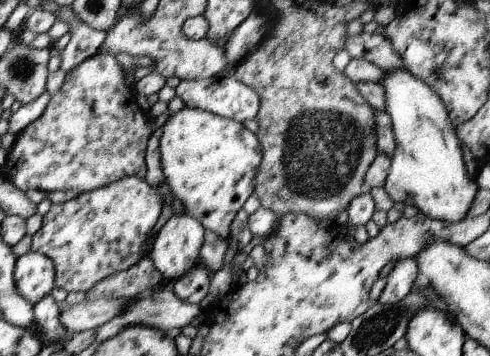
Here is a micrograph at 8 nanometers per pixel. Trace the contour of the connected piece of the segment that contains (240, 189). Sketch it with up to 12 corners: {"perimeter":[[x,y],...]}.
{"perimeter":[[202,109],[160,127],[160,165],[184,213],[228,241],[262,147]]}

